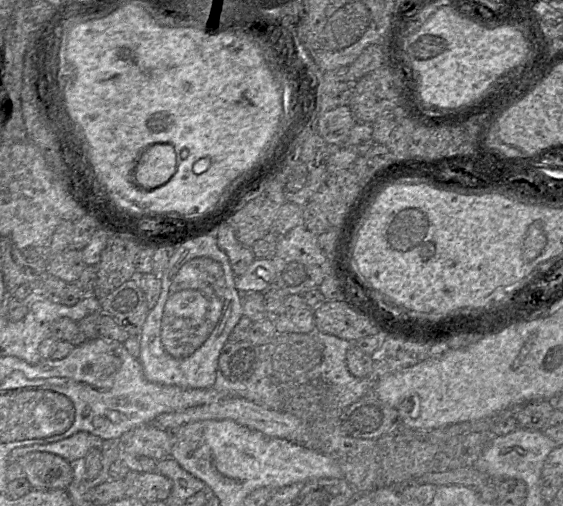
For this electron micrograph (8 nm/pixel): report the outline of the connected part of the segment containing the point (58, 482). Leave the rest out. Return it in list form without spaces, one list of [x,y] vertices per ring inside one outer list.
[[[31,452],[16,462],[24,469],[32,489],[66,490],[74,478],[75,465],[55,454]]]

